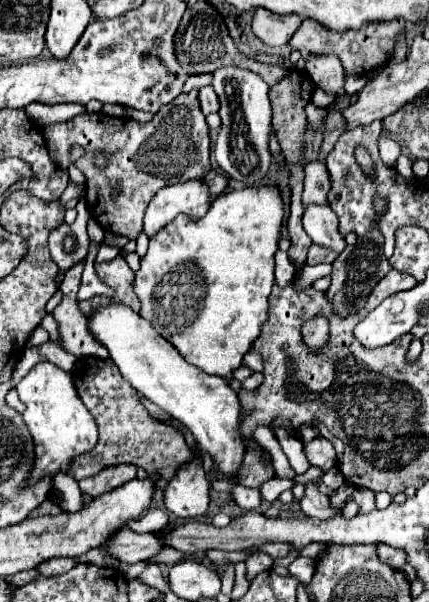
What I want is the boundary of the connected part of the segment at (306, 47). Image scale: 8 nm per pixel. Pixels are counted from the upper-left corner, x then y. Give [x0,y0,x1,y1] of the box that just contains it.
[289,20,405,74]

